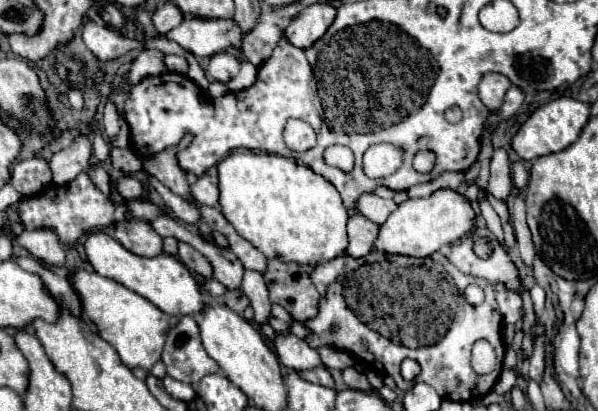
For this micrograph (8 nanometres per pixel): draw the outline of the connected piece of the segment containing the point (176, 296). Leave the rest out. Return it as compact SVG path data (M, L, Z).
M103 231L91 233L85 241L85 253L89 263L93 265L93 269L107 277L113 279L121 285L125 285L127 289L139 293L141 297L145 297L147 301L151 301L155 307L159 307L161 311L165 311L167 315L199 315L205 309L205 301L203 301L203 291L197 283L197 279L189 273L189 269L173 255L157 255L157 257L139 257L133 255L131 251L127 251L119 241L115 241L113 237L105 235Z

